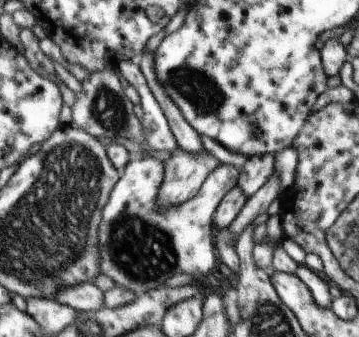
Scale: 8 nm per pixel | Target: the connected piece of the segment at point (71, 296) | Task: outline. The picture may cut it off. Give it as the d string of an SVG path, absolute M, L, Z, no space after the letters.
M82 282L77 286L60 288L53 300L59 304L74 308L79 312L100 310L103 307L103 291L92 282Z

